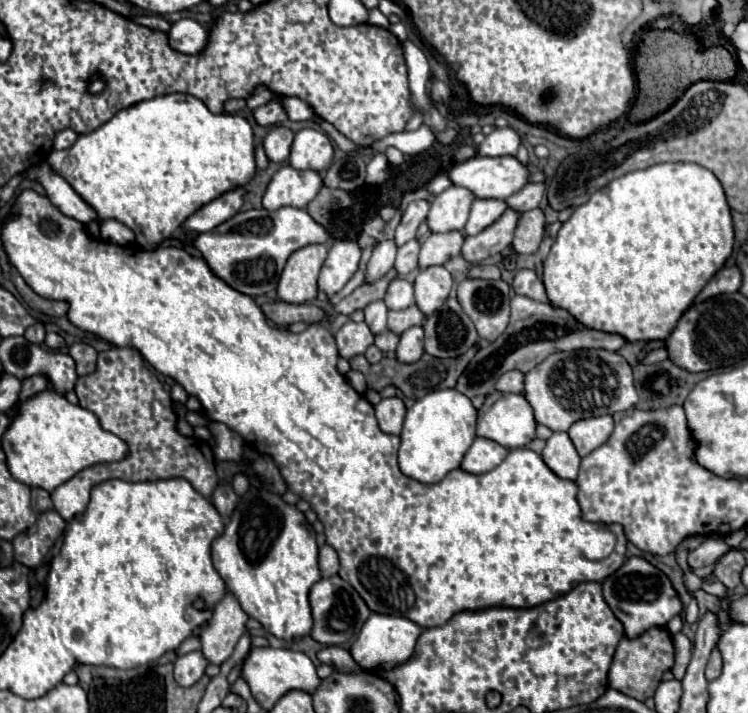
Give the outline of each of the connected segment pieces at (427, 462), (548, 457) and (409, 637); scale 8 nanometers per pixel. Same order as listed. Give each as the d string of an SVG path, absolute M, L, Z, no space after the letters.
M441 389L427 393L413 403L405 415L399 447L399 469L421 483L437 483L449 471L457 469L463 461L463 455L475 439L477 409L471 399L459 393L457 389Z
M553 433L547 439L541 457L547 463L547 467L553 473L557 473L559 477L563 477L563 479L575 479L577 477L581 457L575 451L567 433Z
M371 613L371 617L361 627L361 633L357 641L351 645L351 655L363 669L375 669L375 667L391 667L407 661L411 657L411 649L415 649L415 641L419 639L419 633L423 629L409 621L407 617L395 617L395 615L383 615L383 613Z

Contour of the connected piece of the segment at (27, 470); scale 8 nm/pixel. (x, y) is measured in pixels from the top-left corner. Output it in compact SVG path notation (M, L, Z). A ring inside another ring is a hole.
M51 389L37 393L19 405L19 413L13 417L7 433L3 435L3 449L11 475L17 481L45 491L57 489L87 467L121 461L129 455L127 443L105 431L91 411L71 405L63 395Z

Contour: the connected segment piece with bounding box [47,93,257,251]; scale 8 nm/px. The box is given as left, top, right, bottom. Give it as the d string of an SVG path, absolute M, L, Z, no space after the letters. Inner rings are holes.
M171 93L135 103L119 111L111 121L93 133L79 135L73 147L51 151L47 163L53 173L61 175L77 191L77 195L95 209L97 219L85 225L91 239L101 239L101 221L117 219L135 233L137 243L145 251L159 249L161 243L169 239L191 213L227 191L245 187L257 171L251 125L239 115L215 115L203 101L187 93Z

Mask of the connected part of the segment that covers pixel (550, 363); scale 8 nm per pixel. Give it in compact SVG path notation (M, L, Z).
M579 349L553 353L525 375L525 397L535 411L535 421L551 431L569 431L575 421L627 411L639 397L629 363L605 349Z

